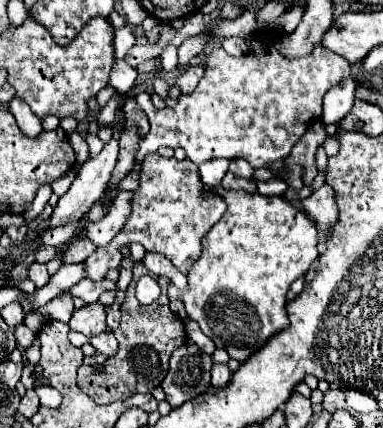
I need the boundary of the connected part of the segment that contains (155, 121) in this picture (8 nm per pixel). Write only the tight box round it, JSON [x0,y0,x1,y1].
[130,32,350,168]

